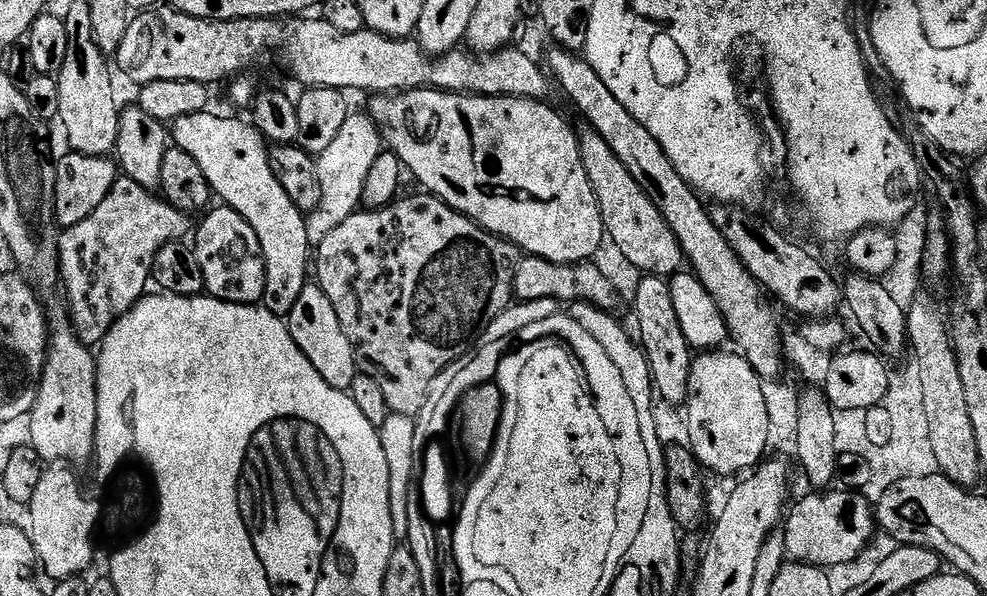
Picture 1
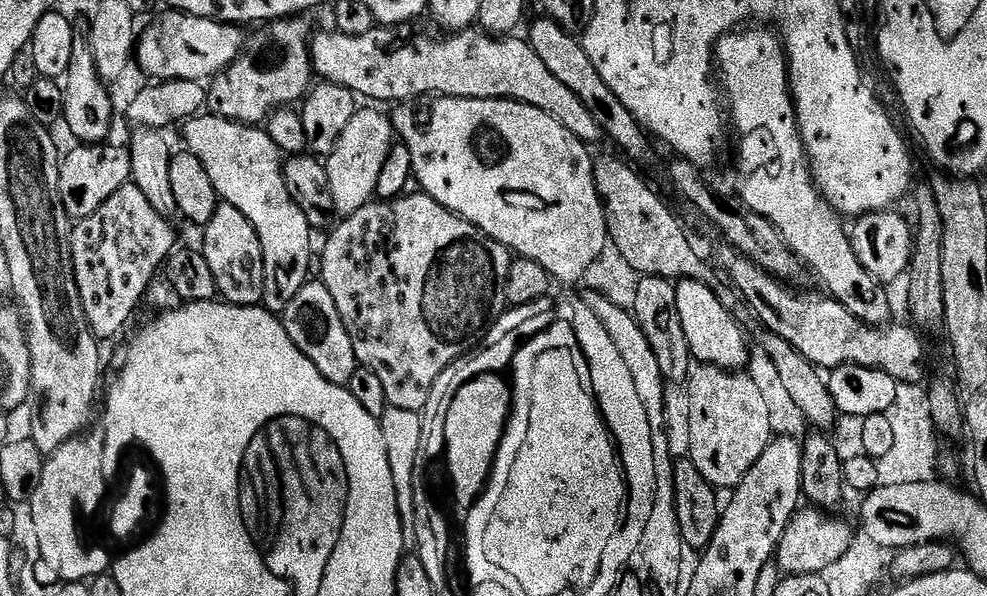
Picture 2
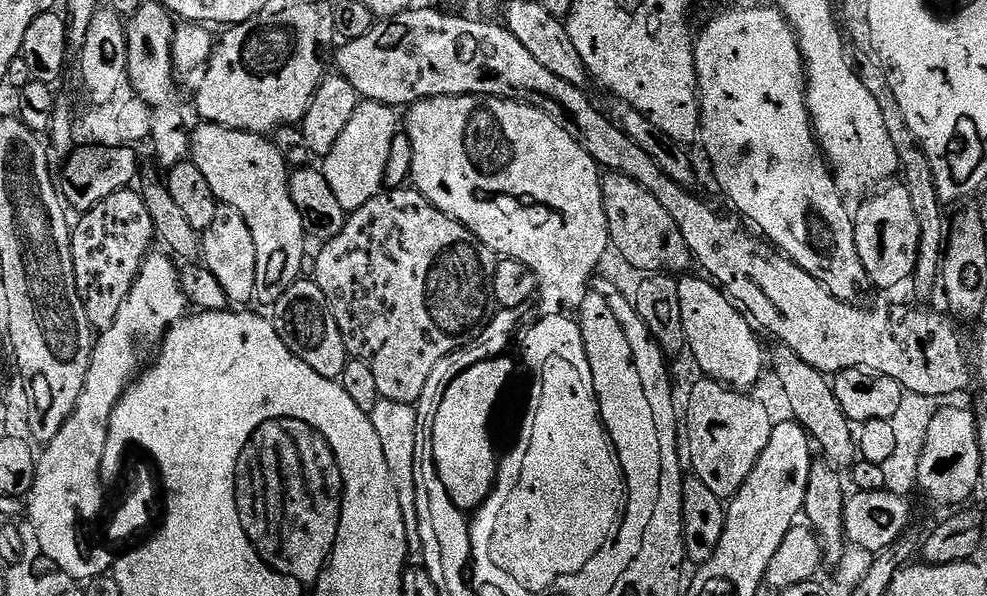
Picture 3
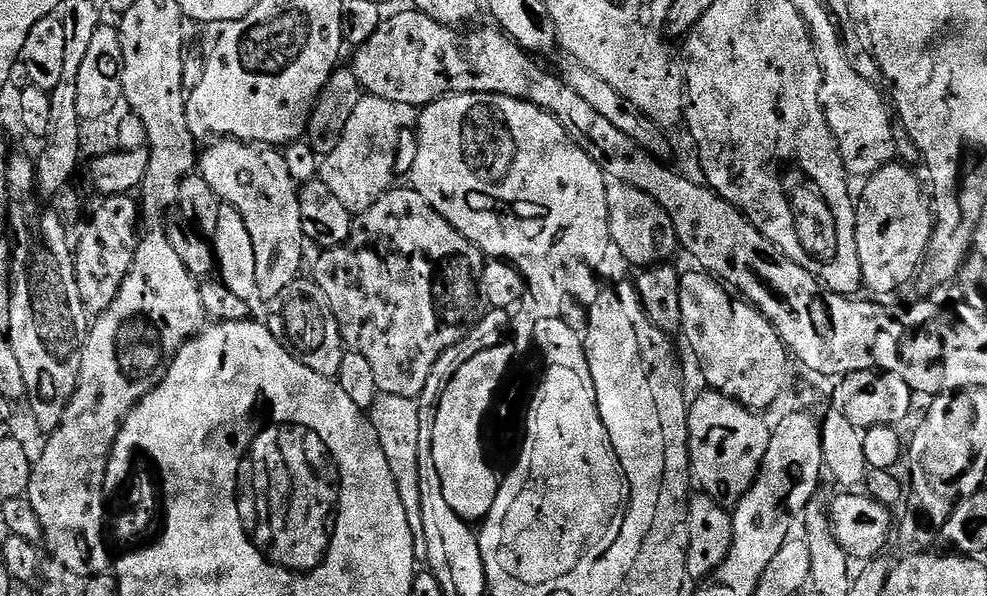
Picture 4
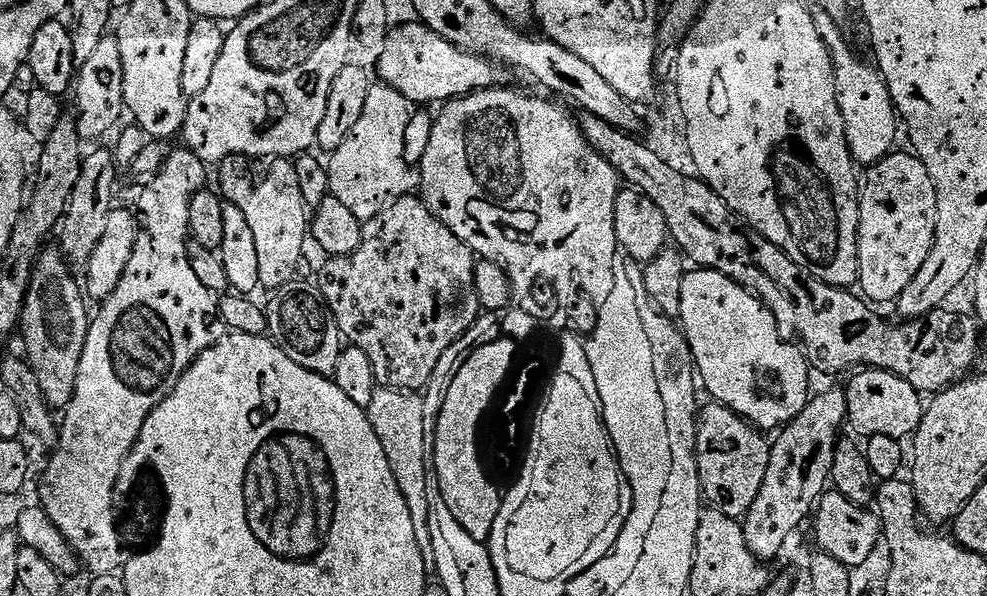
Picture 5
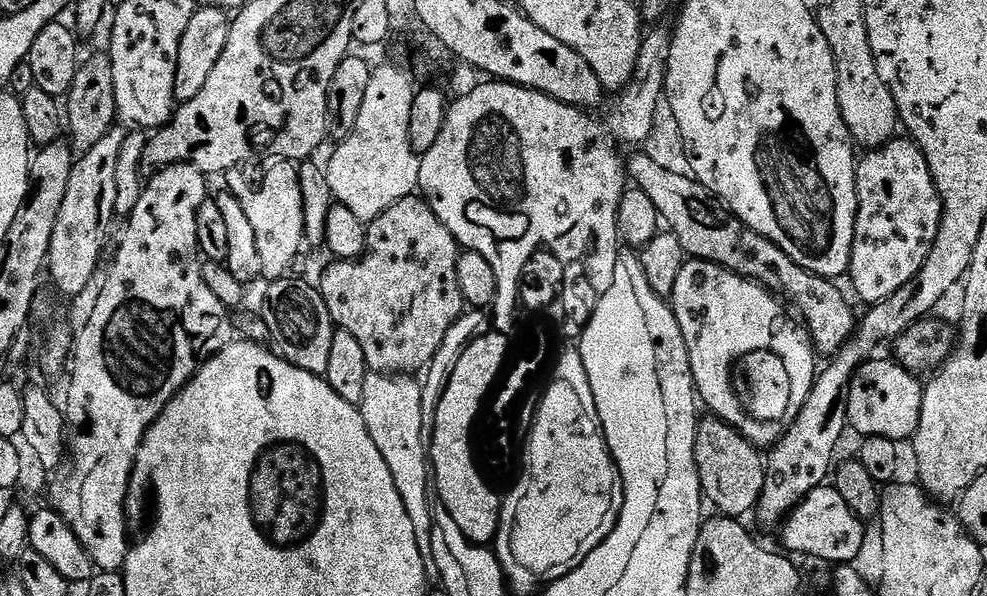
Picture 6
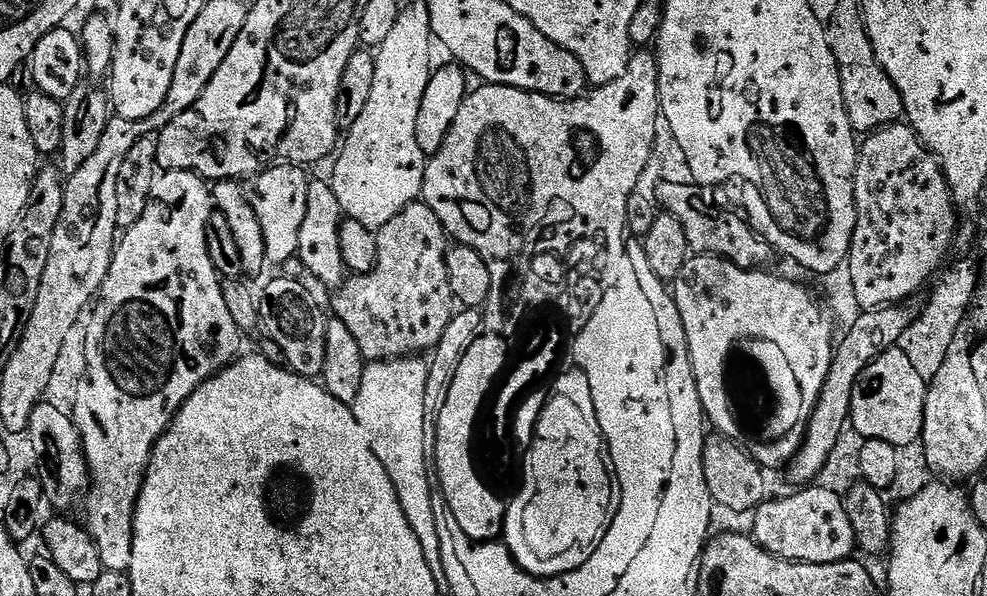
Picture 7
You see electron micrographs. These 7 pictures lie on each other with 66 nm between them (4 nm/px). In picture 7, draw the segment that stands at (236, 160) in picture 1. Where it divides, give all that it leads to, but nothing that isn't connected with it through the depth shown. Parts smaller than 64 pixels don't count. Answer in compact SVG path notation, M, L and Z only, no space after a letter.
M277 163L257 171L243 185L250 206L254 206L254 214L258 214L258 222L262 222L262 238L266 238L266 258L268 264L283 266L291 256L300 250L302 222L306 218L306 194L308 193L309 173L295 164Z

